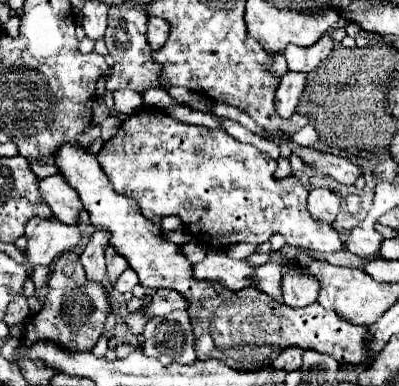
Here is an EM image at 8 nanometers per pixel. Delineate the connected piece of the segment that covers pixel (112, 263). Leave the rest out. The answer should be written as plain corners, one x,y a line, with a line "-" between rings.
108,246
108,248
106,248
106,270
108,270
108,280
110,280
112,286
116,284
118,276
120,276
126,268
128,268
128,264
126,264
124,256
120,256
112,246

